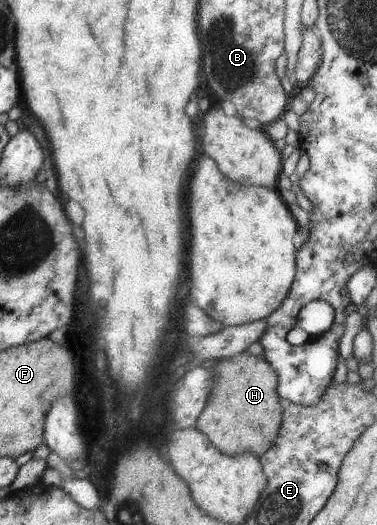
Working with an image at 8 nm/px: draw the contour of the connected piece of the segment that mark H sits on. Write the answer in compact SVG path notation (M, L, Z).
M245 351L239 353L238 358L221 359L211 369L217 375L217 383L197 416L196 428L225 455L253 453L257 458L261 457L273 445L281 423L281 399L276 394L275 370L262 355L253 356Z

